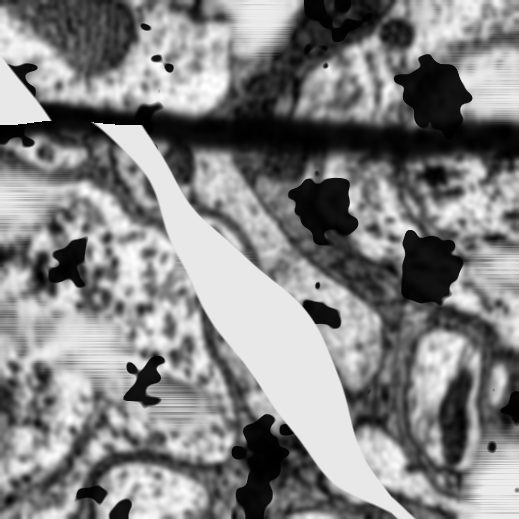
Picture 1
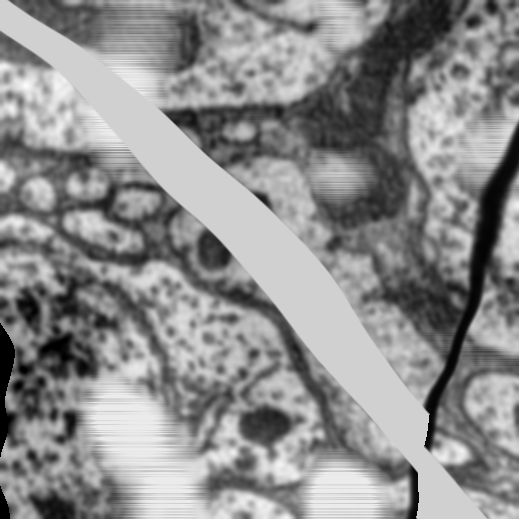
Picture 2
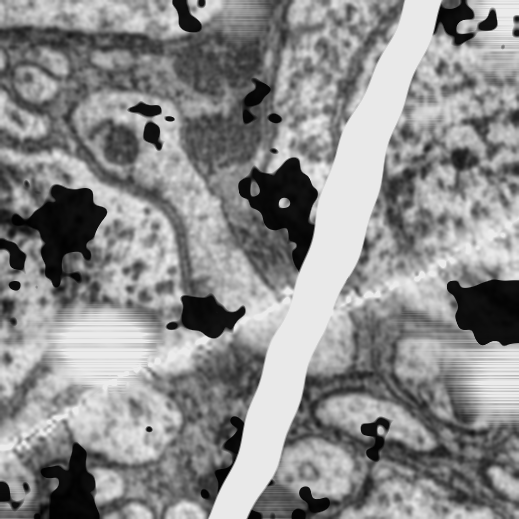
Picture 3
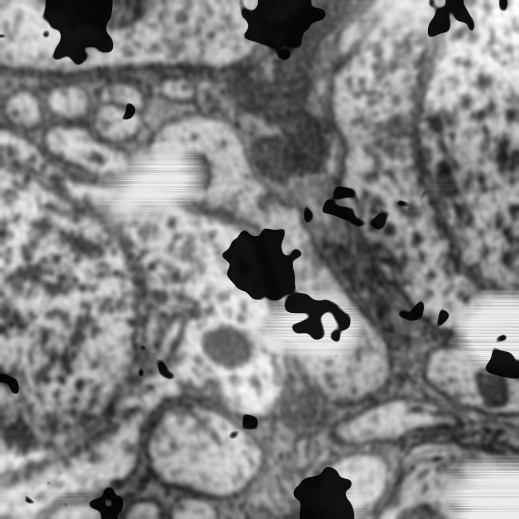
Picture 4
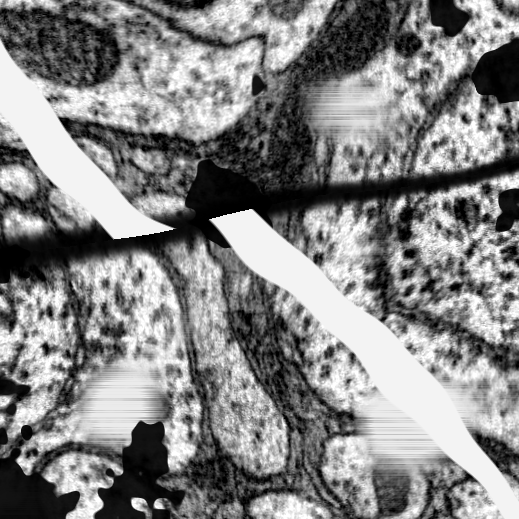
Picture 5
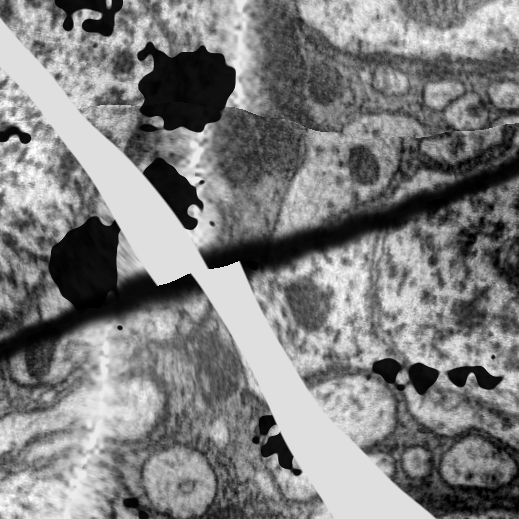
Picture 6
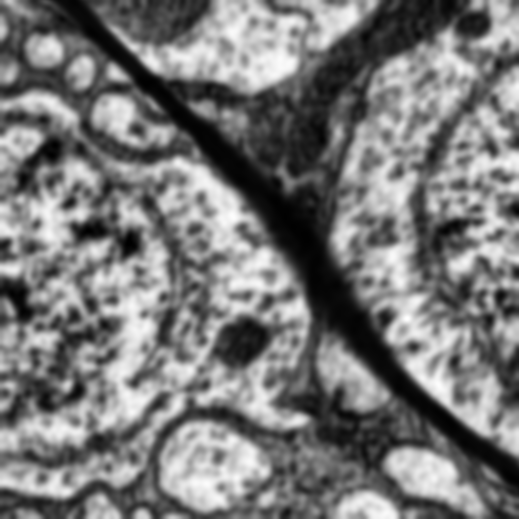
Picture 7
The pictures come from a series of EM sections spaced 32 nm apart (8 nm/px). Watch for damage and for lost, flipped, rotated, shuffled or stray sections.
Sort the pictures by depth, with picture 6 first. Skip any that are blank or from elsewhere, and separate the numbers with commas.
6, 1, 7, 3, 5, 4, 2

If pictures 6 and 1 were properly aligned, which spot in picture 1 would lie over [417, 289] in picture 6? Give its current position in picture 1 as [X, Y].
[57, 371]

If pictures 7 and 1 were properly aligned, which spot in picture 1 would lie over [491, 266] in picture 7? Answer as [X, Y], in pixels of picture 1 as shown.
[477, 215]

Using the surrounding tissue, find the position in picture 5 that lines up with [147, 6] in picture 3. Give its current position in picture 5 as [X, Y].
[182, 101]

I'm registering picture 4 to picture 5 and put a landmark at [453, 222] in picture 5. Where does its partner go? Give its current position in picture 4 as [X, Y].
[495, 169]

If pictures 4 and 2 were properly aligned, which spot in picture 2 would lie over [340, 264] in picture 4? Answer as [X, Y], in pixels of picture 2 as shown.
[409, 301]

